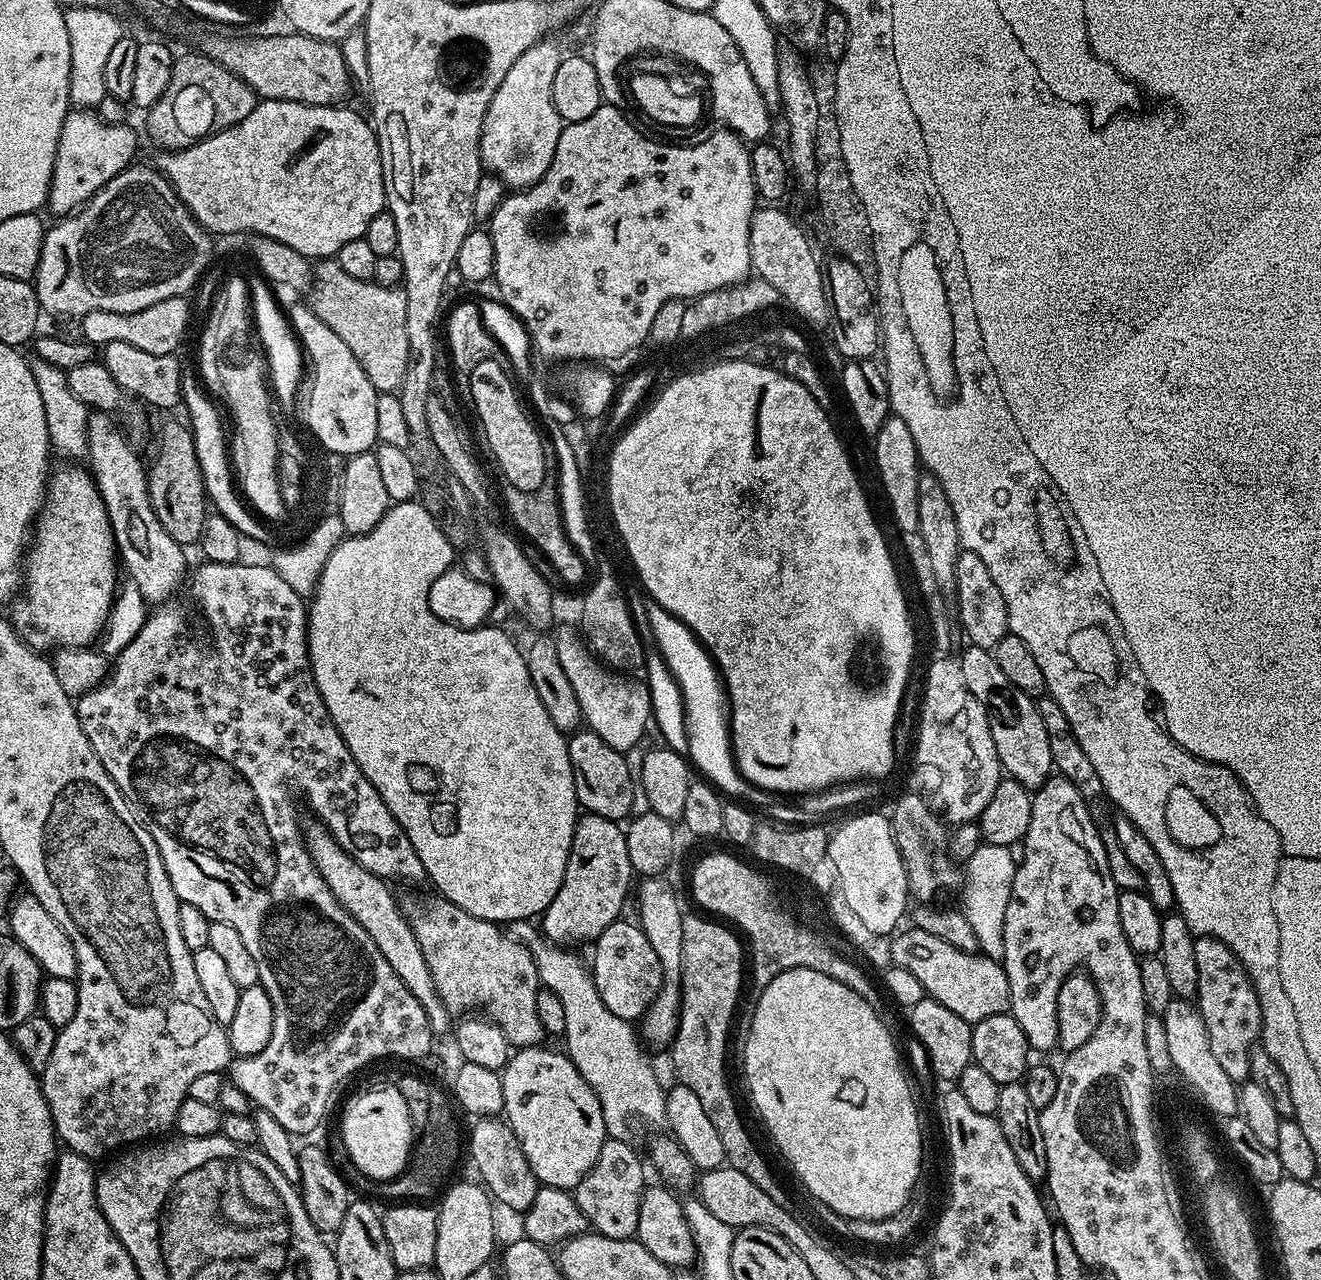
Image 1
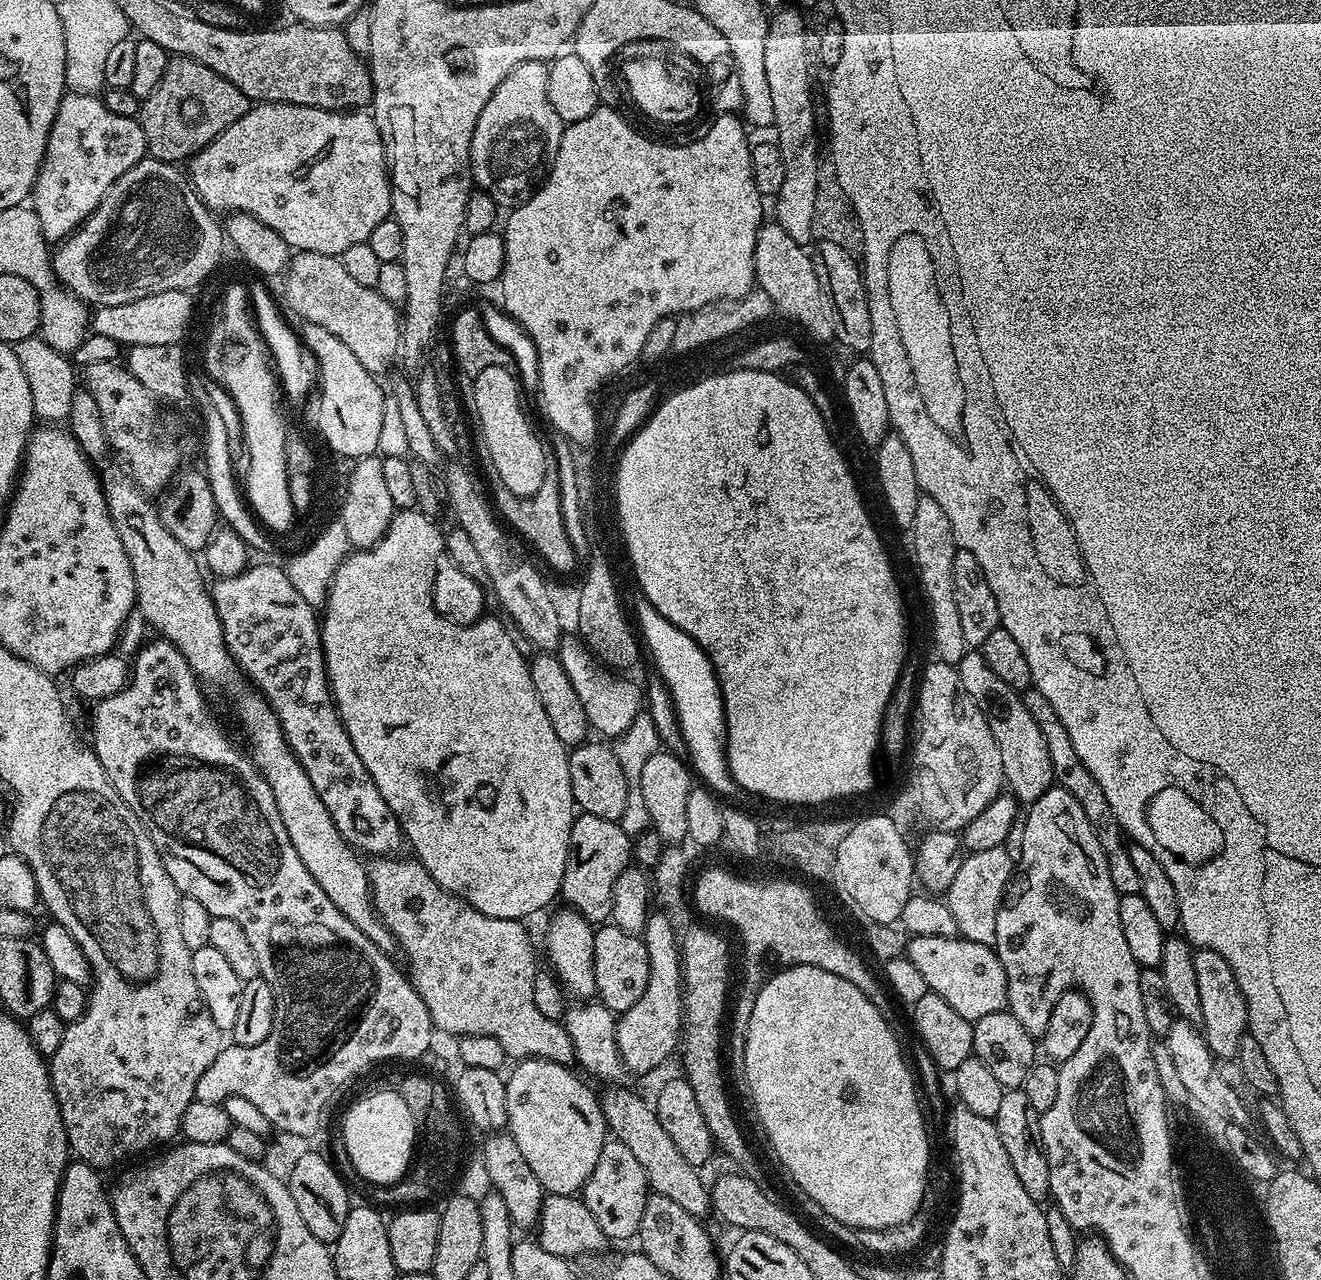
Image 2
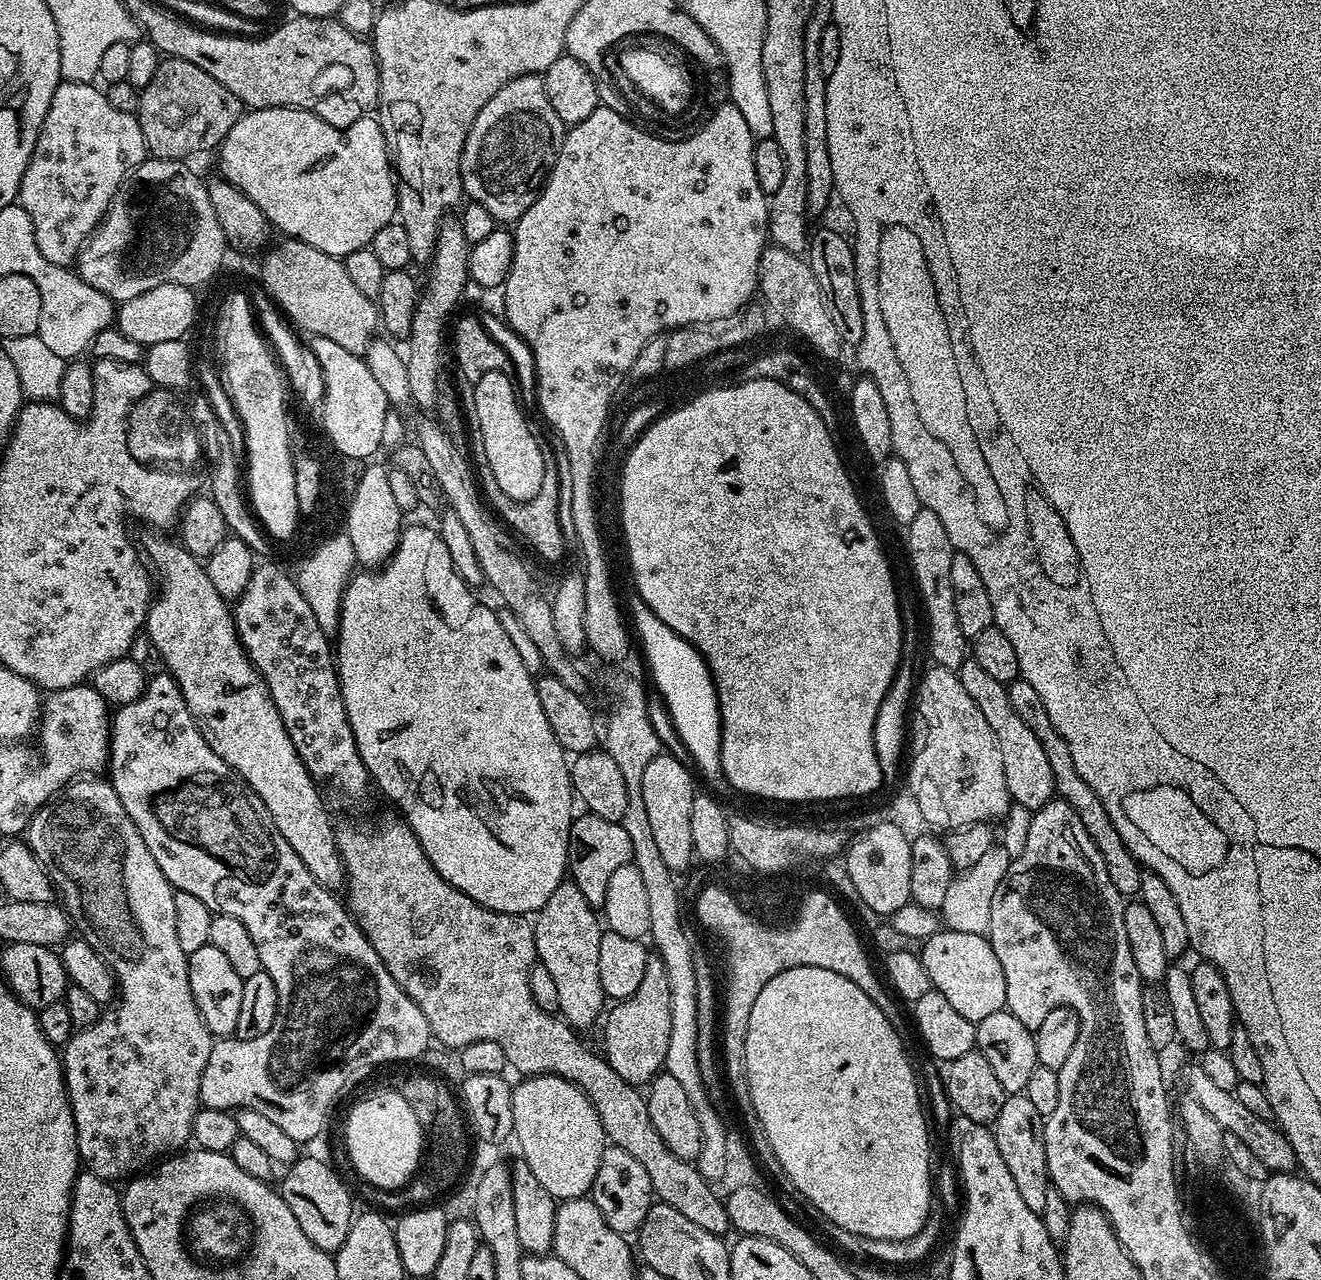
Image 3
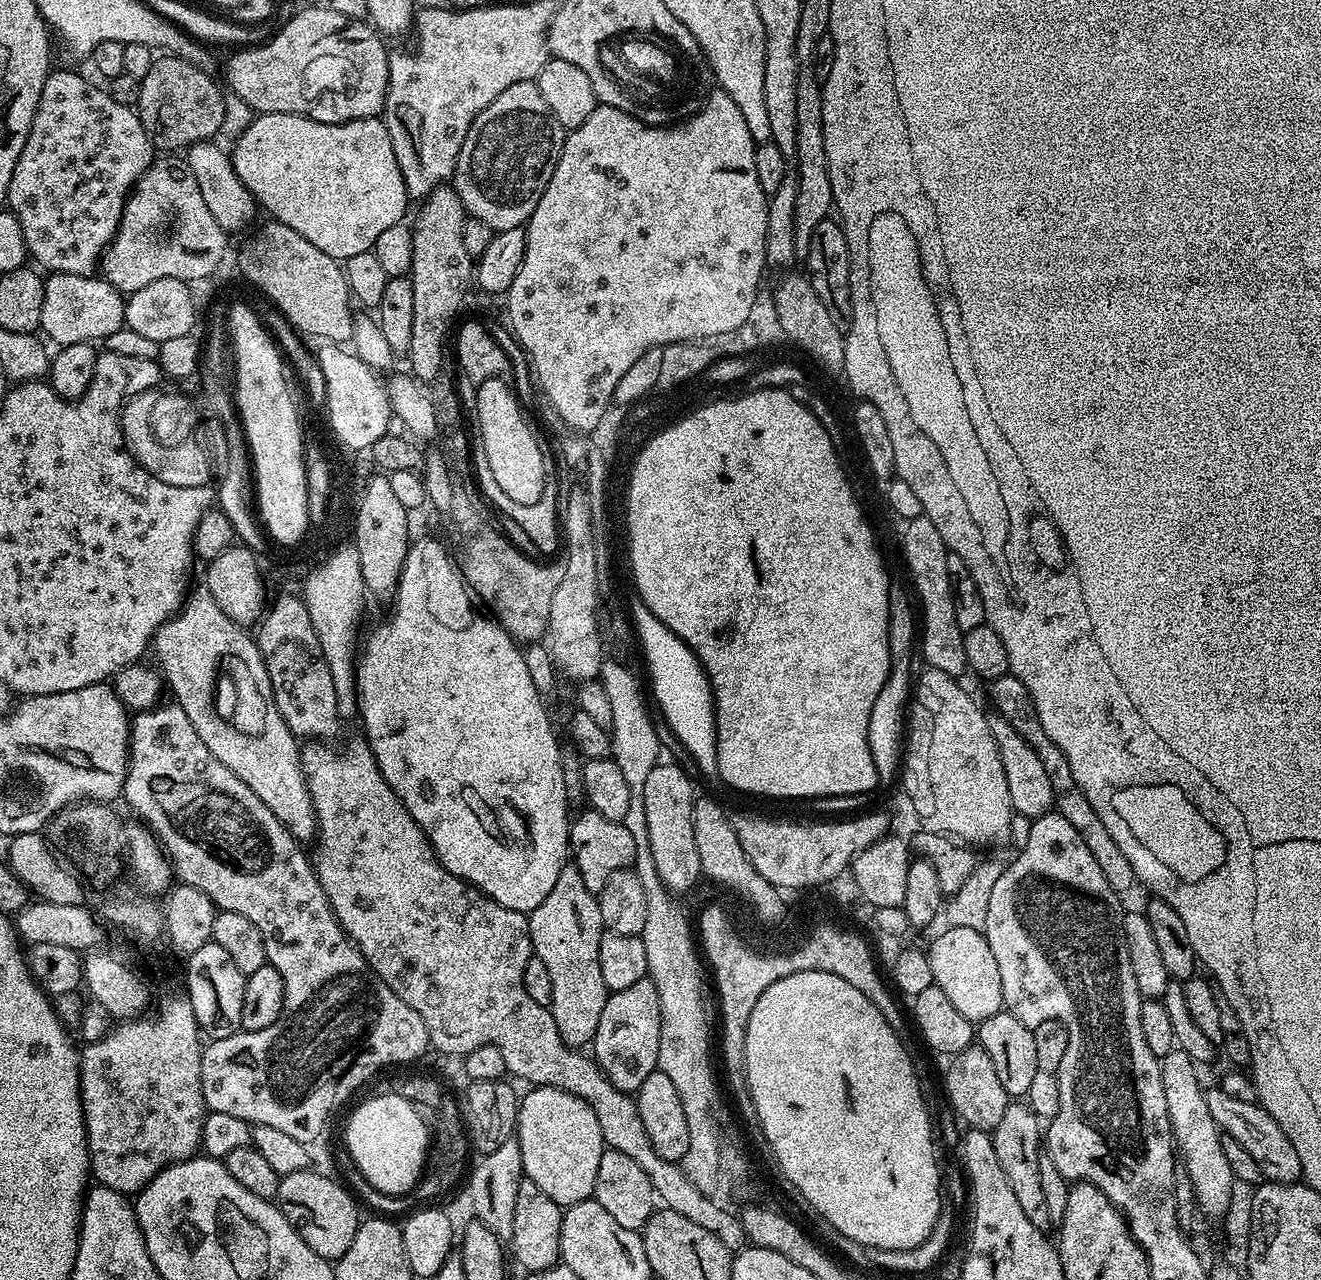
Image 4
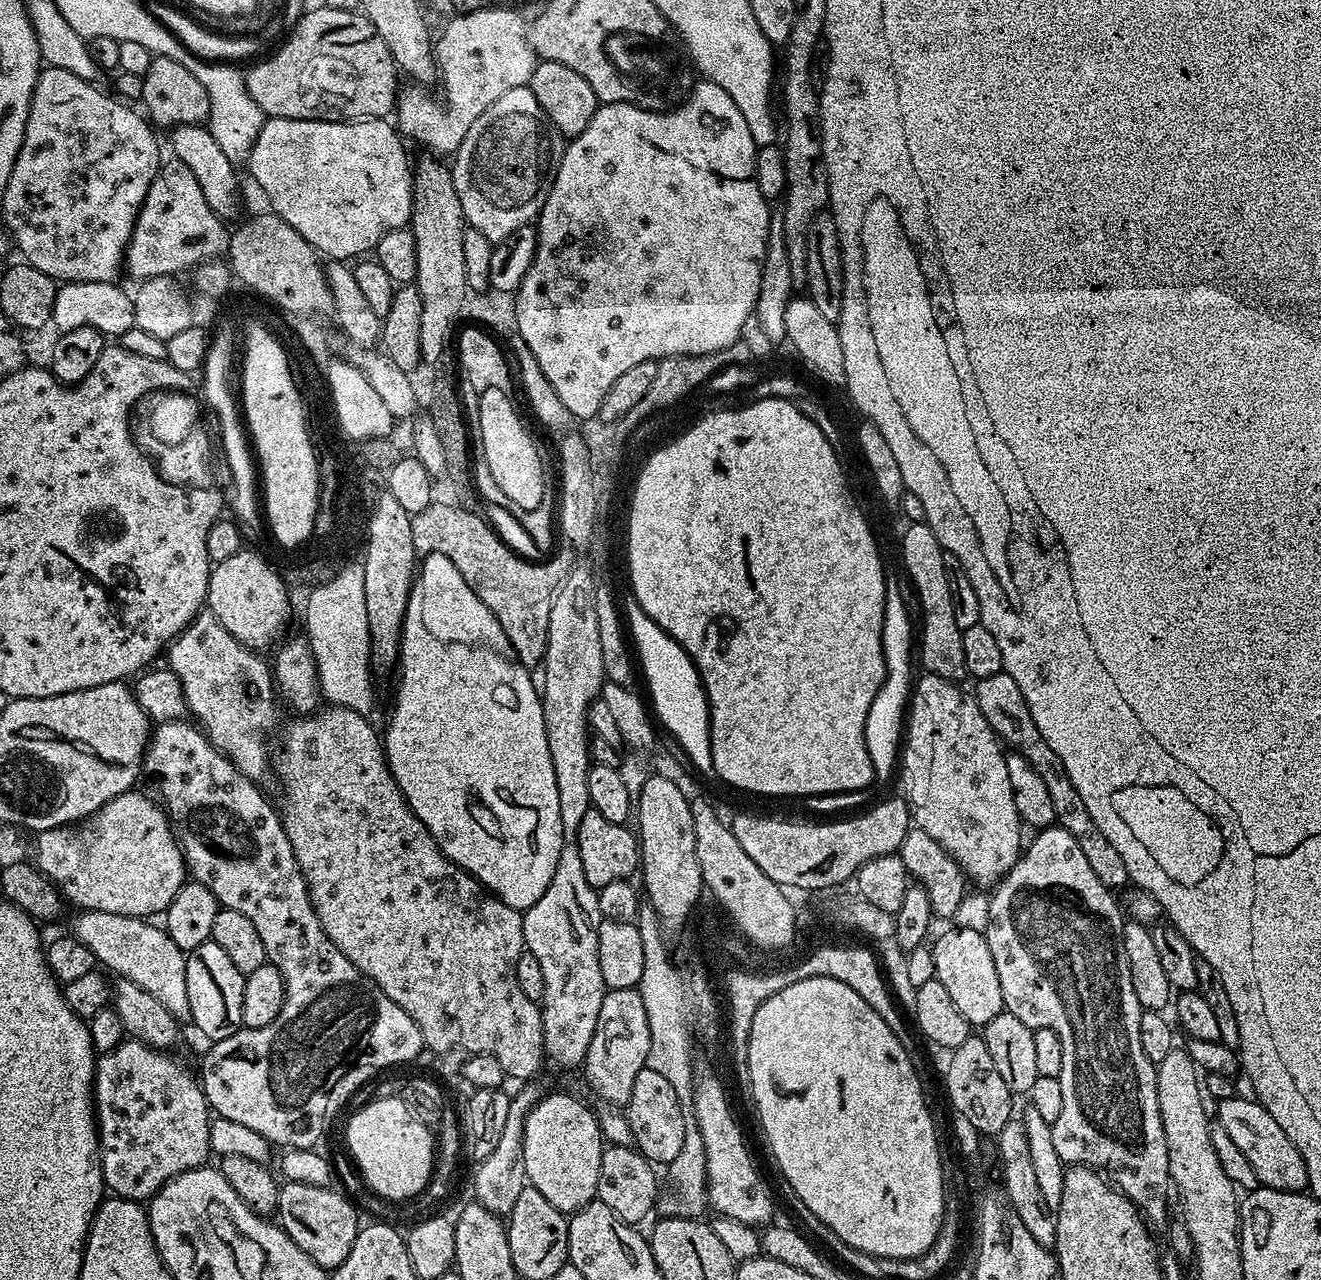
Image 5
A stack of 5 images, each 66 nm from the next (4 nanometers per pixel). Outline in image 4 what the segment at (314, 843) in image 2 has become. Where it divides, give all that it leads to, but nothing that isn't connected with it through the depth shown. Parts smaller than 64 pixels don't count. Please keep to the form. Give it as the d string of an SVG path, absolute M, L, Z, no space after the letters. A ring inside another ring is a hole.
M207 586L193 587L183 609L156 631L154 652L155 648L155 663L166 677L170 692L172 688L176 695L173 696L175 703L186 710L186 718L190 718L194 730L198 730L198 738L206 742L206 750L210 750L210 754L214 754L222 766L238 774L238 778L242 778L242 782L246 782L246 786L250 786L250 790L262 798L266 810L270 810L270 814L274 814L274 818L286 826L297 842L311 841L318 829L310 790L306 786L304 771L300 768L301 745L286 726L274 702L274 690L264 656L249 629L233 622L226 610L214 602Z

